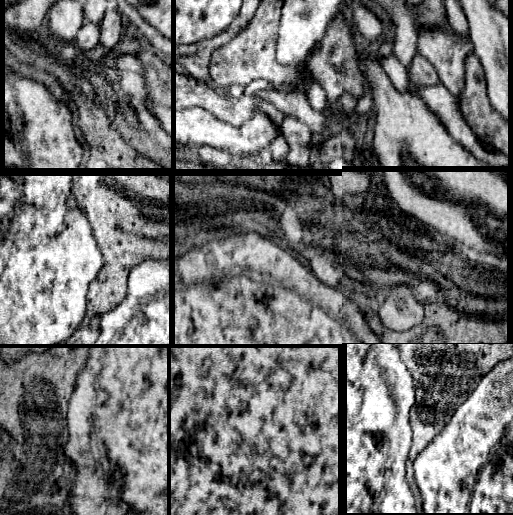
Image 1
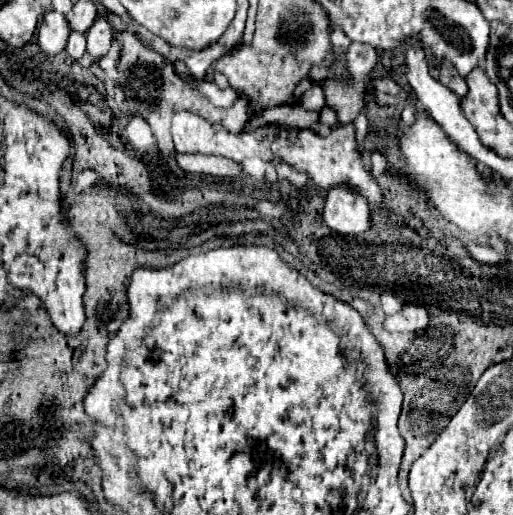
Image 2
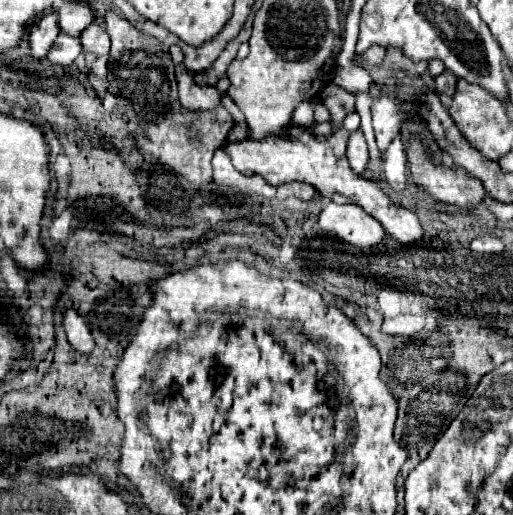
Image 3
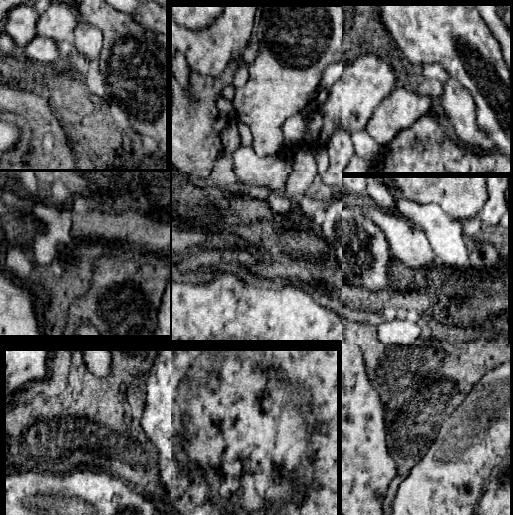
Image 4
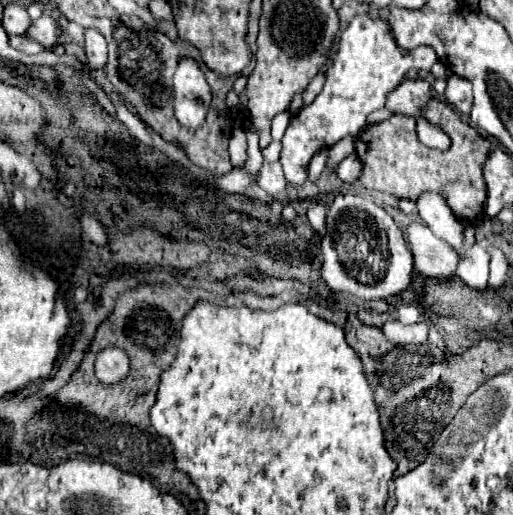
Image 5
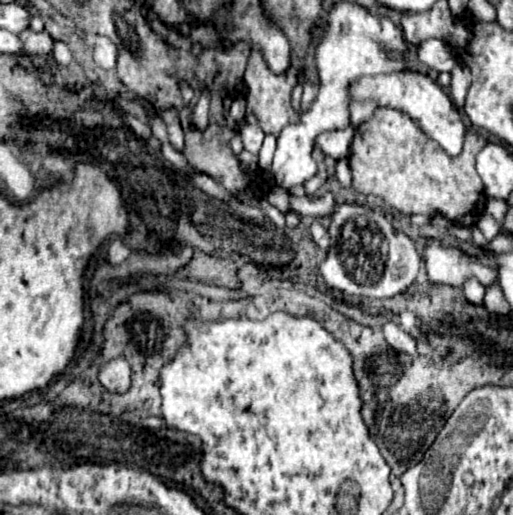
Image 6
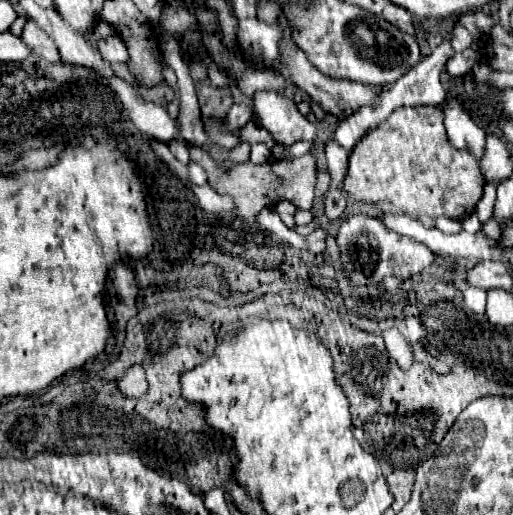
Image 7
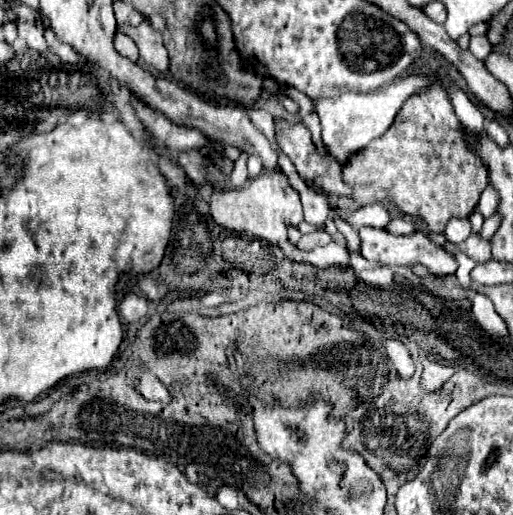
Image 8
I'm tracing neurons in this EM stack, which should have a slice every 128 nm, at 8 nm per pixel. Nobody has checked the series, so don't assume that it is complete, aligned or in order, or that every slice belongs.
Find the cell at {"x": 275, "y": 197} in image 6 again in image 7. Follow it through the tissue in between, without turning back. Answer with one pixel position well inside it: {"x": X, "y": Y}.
{"x": 286, "y": 211}

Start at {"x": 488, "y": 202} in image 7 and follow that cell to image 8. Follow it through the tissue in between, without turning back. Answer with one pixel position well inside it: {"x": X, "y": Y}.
{"x": 488, "y": 204}

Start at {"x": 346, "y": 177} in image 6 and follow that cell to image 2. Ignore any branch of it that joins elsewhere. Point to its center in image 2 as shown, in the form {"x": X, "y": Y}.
{"x": 362, "y": 126}

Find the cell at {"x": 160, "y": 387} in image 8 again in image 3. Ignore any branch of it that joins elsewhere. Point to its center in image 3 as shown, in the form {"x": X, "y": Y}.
{"x": 80, "y": 337}

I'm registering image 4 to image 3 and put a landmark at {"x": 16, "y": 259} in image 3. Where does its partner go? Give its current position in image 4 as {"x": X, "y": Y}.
{"x": 14, "y": 250}

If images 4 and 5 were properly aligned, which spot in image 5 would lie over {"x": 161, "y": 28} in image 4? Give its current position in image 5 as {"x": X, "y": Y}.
{"x": 167, "y": 32}

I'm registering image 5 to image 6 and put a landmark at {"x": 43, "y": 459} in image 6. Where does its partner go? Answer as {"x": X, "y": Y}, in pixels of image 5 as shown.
{"x": 36, "y": 452}

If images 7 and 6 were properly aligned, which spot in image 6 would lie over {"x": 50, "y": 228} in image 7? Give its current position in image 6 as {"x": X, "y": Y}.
{"x": 51, "y": 226}

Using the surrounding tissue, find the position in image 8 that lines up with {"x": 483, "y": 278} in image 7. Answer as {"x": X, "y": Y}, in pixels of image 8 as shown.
{"x": 490, "y": 281}

